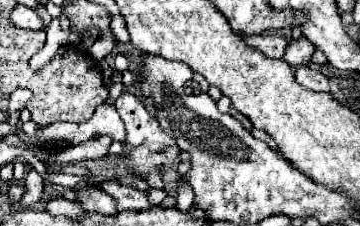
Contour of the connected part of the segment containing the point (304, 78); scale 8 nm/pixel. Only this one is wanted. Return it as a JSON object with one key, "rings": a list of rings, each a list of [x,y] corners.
{"rings":[[[296,67],[294,69],[294,73],[296,73],[296,81],[302,85],[302,87],[306,87],[306,89],[310,89],[310,91],[330,91],[330,87],[328,87],[328,79],[318,71],[318,69],[310,69],[310,67]]]}

